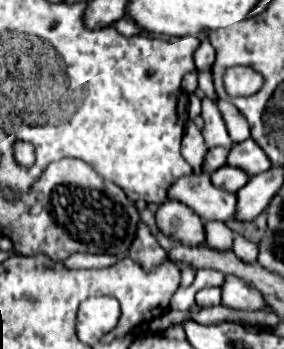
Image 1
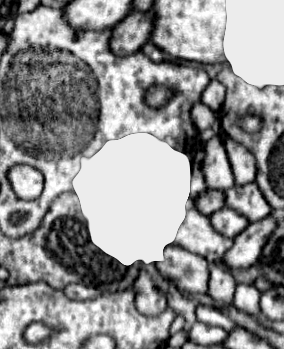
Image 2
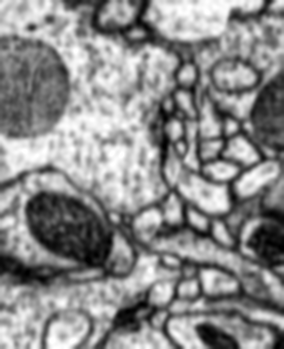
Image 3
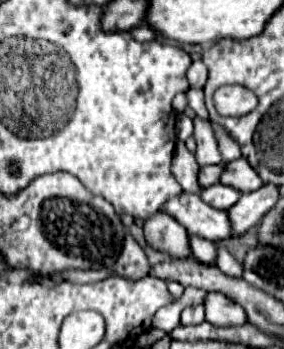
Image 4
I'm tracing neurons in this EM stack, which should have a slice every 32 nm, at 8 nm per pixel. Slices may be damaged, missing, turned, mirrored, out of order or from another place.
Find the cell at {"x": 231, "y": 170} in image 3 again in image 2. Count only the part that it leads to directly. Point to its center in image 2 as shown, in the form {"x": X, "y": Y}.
{"x": 227, "y": 221}

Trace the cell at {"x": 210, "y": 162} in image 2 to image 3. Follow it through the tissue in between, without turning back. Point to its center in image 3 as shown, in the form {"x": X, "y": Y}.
{"x": 211, "y": 125}

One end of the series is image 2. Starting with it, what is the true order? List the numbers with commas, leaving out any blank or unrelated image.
2, 1, 4, 3

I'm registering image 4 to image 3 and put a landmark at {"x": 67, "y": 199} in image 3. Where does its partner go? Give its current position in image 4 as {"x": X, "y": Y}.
{"x": 78, "y": 200}

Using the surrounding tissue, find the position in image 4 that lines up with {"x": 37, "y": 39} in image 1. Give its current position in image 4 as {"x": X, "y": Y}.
{"x": 50, "y": 42}

